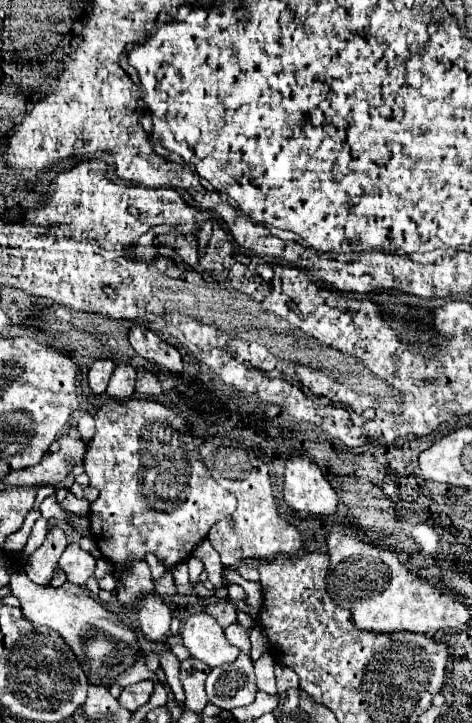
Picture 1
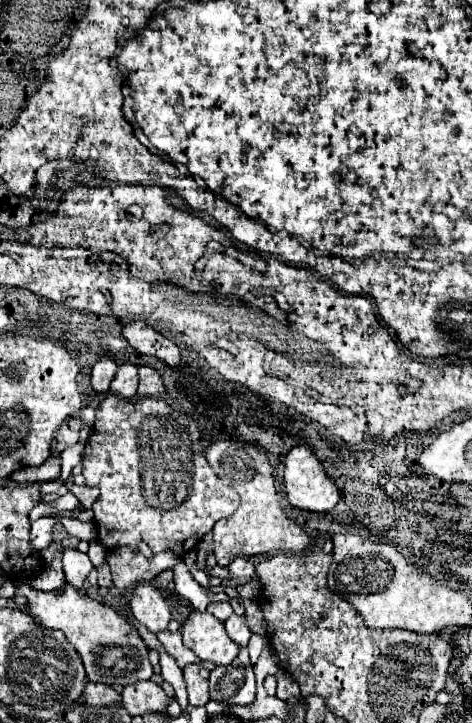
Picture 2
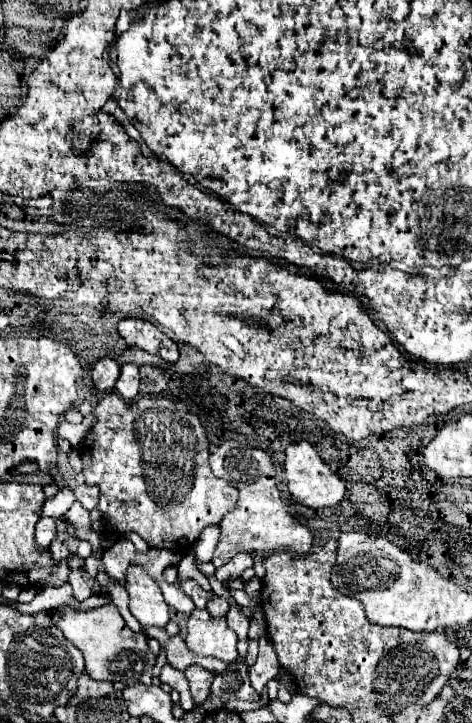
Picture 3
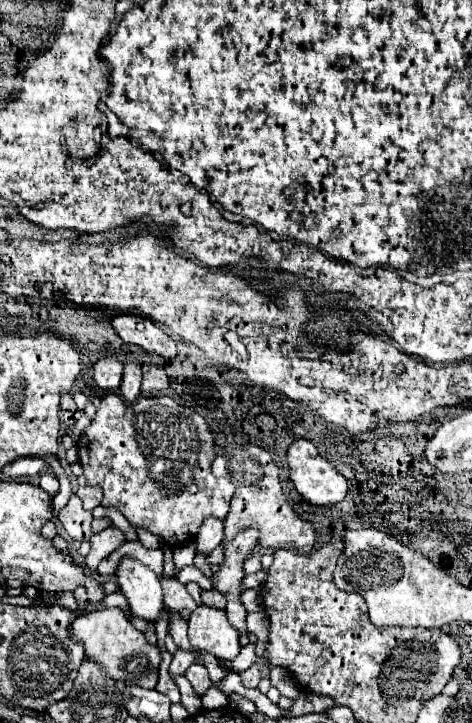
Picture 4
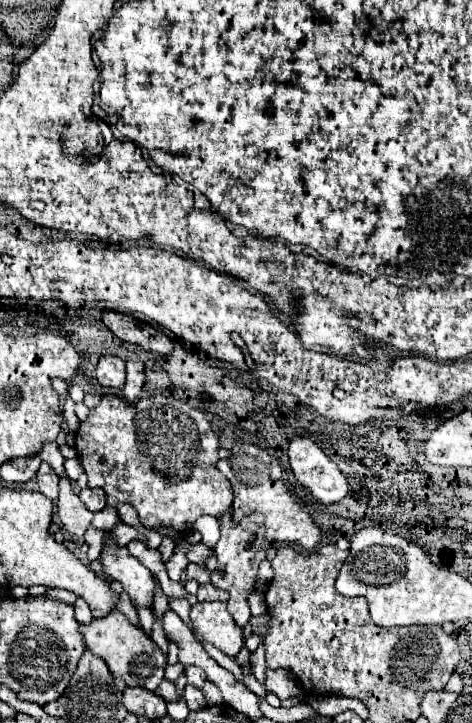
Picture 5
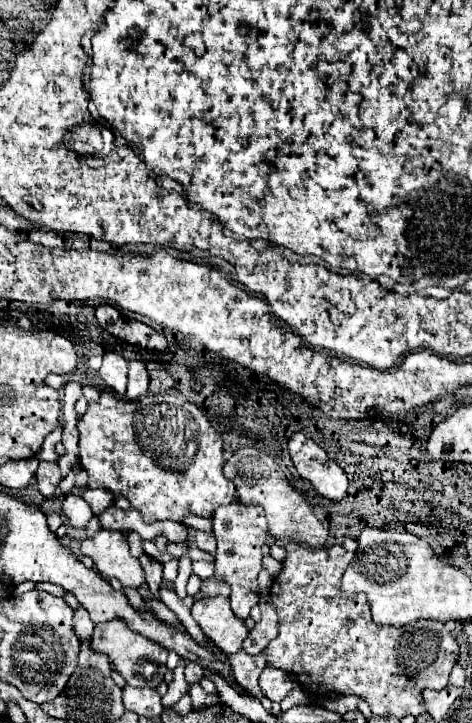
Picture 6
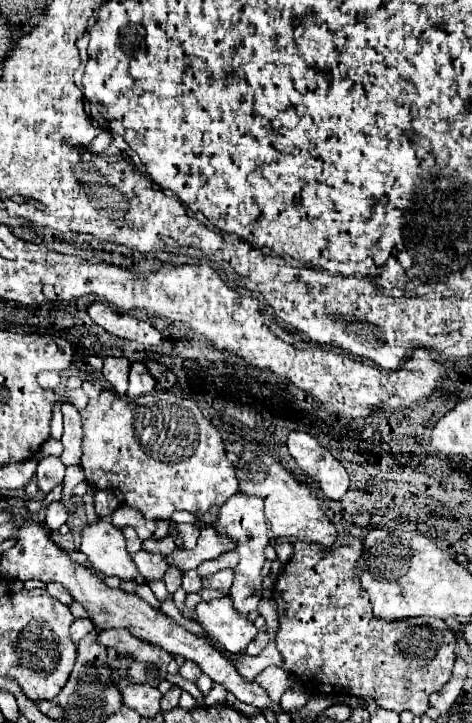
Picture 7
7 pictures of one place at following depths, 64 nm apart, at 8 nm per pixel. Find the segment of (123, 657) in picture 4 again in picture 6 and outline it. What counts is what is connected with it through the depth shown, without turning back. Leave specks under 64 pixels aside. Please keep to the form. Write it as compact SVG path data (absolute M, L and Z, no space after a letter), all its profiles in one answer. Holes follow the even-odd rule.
M112 620L106 624L98 624L94 628L92 634L92 648L96 652L104 652L112 666L124 676L124 680L130 686L148 686L148 688L156 688L166 674L166 658L168 658L168 650L150 642L148 638L132 632L122 620Z

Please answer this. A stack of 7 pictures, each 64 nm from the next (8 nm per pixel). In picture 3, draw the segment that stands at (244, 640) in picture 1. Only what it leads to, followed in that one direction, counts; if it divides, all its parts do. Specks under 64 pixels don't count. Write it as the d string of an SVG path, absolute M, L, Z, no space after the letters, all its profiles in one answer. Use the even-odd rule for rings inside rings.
M236 602L230 604L230 612L226 614L226 620L228 620L228 626L238 634L240 640L248 638L248 620Z

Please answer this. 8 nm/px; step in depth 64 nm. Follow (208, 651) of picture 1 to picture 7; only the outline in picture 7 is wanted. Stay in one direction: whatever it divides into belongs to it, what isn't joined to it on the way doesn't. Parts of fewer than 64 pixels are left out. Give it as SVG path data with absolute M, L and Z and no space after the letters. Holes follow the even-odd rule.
M228 596L200 602L196 606L196 612L202 628L210 632L232 654L244 652L246 646L258 636L258 628L254 626L254 622L250 622L246 614L236 612Z

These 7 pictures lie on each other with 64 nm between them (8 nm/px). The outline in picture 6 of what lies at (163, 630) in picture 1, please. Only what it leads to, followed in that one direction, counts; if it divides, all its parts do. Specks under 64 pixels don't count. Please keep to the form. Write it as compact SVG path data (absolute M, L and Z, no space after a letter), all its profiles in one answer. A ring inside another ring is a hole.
M100 528L94 536L81 541L80 551L94 560L94 566L102 576L116 576L128 588L142 588L144 570L138 558L130 556L122 532Z

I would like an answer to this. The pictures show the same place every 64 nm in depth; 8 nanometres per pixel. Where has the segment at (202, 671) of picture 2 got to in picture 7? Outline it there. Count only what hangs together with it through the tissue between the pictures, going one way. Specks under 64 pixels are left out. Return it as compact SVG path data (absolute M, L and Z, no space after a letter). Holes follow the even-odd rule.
M186 660L186 662L180 666L180 674L182 674L186 680L192 680L192 682L196 682L196 680L198 680L198 676L200 676L202 672L200 672L200 668L198 668L194 662Z

